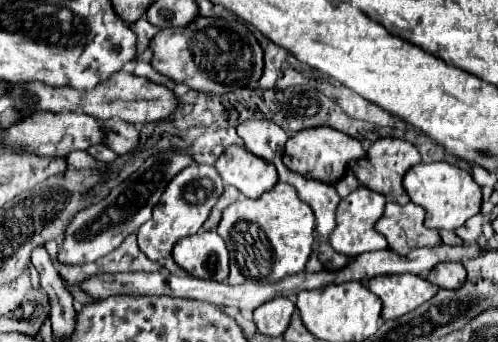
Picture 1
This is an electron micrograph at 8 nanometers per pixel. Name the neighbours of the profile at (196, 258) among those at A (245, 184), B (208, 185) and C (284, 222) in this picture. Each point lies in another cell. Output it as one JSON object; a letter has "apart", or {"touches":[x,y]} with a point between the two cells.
{"A":"apart","B":{"touches":[180,239]},"C":{"touches":[228,253]}}

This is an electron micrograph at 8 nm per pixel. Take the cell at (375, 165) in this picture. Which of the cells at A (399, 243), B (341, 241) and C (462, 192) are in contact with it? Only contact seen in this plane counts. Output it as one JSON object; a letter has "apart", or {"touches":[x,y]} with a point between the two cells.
{"A":{"touches":[398,202]},"B":{"touches":[375,191]},"C":{"touches":[403,179]}}

